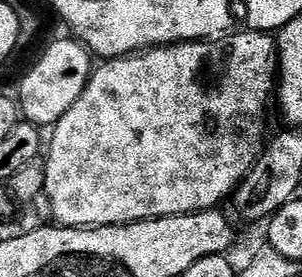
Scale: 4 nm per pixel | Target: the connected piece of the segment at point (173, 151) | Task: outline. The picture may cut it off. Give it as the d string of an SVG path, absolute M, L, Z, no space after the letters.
M238 30L232 31L230 34L224 35L222 38L212 38L209 40L188 40L186 44L164 44L157 48L148 48L142 52L137 52L129 56L117 56L108 59L106 62L92 71L91 76L87 80L85 90L81 94L81 98L77 98L77 102L73 102L73 106L69 106L69 110L66 112L59 121L53 126L55 132L49 136L49 143L45 148L45 156L47 152L47 160L43 164L44 172L44 186L43 192L45 193L45 199L51 203L51 212L55 215L54 223L56 225L65 228L108 228L114 224L135 224L139 220L156 220L162 216L187 216L190 212L205 212L214 209L219 206L219 203L223 199L225 201L232 195L239 184L246 178L250 169L259 160L259 156L264 152L265 141L268 139L269 133L267 134L267 107L272 107L273 97L277 92L277 73L279 71L279 56L277 53L277 40L274 35L257 32L254 30Z

